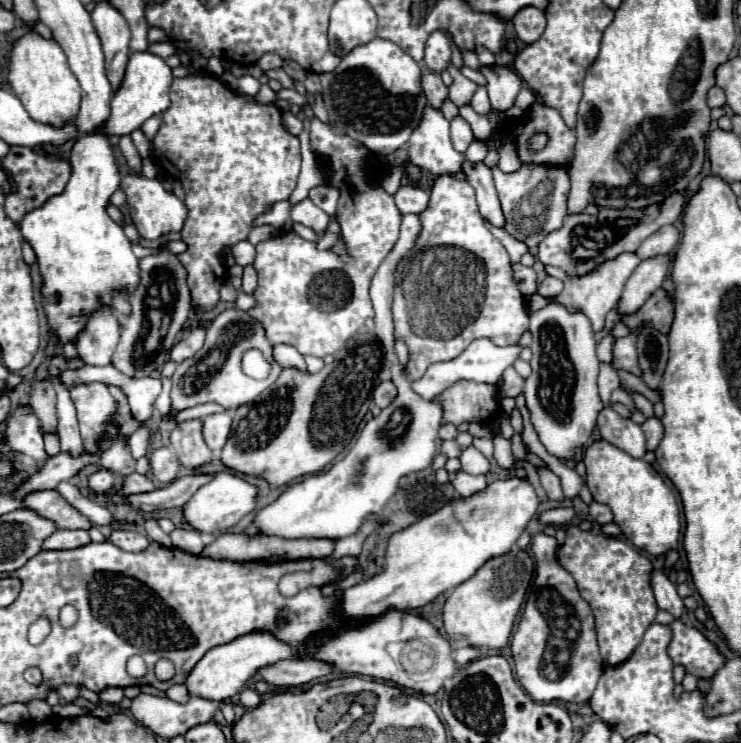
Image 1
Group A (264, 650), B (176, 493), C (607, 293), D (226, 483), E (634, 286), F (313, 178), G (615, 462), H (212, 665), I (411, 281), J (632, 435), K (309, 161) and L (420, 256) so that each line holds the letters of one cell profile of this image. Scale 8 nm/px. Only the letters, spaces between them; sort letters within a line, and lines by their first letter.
A H
B
C
D
E
F K
G
I L
J

